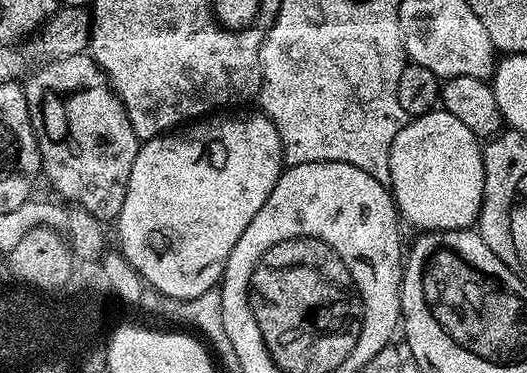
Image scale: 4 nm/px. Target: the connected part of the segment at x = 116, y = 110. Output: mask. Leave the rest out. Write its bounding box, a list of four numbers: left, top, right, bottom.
[27,55,141,222]

